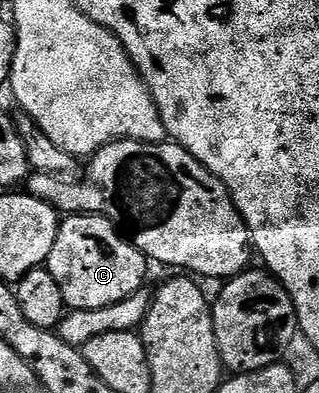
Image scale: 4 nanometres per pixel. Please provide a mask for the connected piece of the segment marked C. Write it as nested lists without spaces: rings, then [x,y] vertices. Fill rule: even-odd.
[[[72,214],[59,223],[53,252],[49,252],[45,269],[57,280],[63,304],[67,310],[109,308],[137,291],[144,289],[143,277],[147,274],[148,259],[117,227],[98,214]]]

